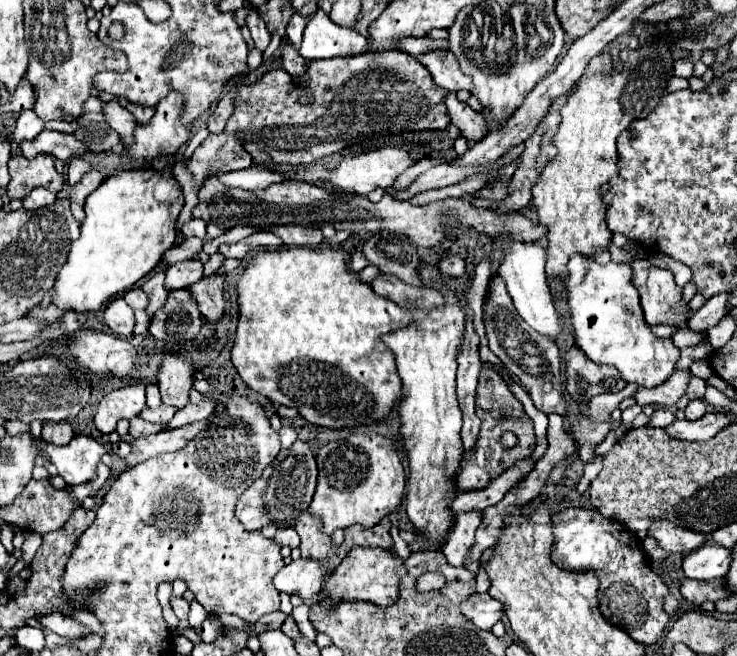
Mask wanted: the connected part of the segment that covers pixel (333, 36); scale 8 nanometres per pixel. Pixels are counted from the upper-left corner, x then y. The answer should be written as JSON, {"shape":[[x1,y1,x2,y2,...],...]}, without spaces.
{"shape":[[319,10,303,32,299,54,305,60,327,60,335,56,355,56,365,52,367,40,353,28,341,28]]}

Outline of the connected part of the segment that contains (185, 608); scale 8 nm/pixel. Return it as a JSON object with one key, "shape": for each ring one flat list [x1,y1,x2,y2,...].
{"shape":[[171,596,171,608,173,608,173,612,177,614,179,620,185,620,187,618,187,612,189,612,189,602,185,598]]}

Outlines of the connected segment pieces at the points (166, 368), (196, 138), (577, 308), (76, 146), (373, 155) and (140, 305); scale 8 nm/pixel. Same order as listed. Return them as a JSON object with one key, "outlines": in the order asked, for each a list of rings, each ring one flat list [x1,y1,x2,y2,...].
{"outlines":[[[167,354,157,376,161,390,161,402,175,408,185,408,189,402,189,390,193,384,193,366,187,358]],[[207,126,202,127,198,132,191,135,189,142,187,142,187,146,183,153,185,158,190,158,193,155,193,152,196,148,207,138,209,135,209,131,207,130]],[[577,254,571,256,567,268,567,304,571,310,577,346,593,362,615,366,625,382,633,382,643,388,663,384,675,372,679,350,669,338,657,338,643,320,639,294,631,284,631,266,615,262,601,266,593,258]],[[43,130,37,138,29,140,29,142,21,142,19,150,23,154,23,158,33,160,37,154,53,154,55,158,67,162,75,156,83,156,89,150,85,148,83,142,79,142,73,134,65,134,65,132,53,132,53,130]],[[379,148,367,154,359,154,353,158,347,158,345,162,341,162,337,168,331,170,331,184,339,190,349,190,355,192,359,196,367,196,369,192,373,192,375,188,391,188,397,180,397,176,401,176,415,160,409,156,409,152,401,150,401,148]],[[133,286,125,296,123,296,125,302,129,302,129,306,133,310,145,310,147,308,147,294,139,288,139,286]]]}

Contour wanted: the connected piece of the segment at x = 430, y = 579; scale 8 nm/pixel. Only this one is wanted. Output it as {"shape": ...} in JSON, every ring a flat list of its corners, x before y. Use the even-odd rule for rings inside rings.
{"shape":[[426,572,418,578,416,588,420,592,427,592,440,589,445,583,445,577,442,574,437,572]]}

